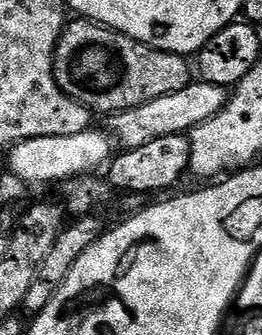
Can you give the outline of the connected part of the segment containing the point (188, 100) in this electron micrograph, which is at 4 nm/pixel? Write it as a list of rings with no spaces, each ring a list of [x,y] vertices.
[[[193,80],[186,88],[182,88],[182,92],[170,92],[170,96],[158,96],[158,100],[150,100],[150,104],[142,104],[138,108],[111,115],[107,119],[107,129],[123,149],[142,148],[142,144],[150,144],[150,140],[162,140],[162,136],[188,134],[197,126],[211,123],[213,118],[220,115],[220,110],[228,103],[229,97],[229,91],[225,87],[203,80]]]

